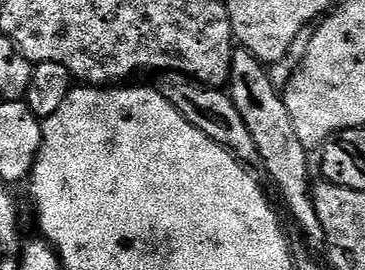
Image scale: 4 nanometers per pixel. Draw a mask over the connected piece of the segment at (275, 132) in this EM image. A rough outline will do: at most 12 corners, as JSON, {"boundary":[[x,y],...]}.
{"boundary":[[236,50],[229,93],[297,227],[327,243],[313,160],[268,65]]}

